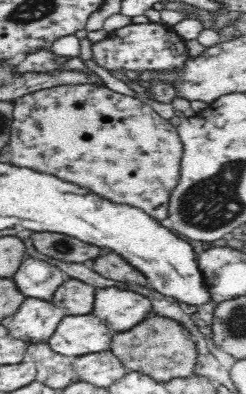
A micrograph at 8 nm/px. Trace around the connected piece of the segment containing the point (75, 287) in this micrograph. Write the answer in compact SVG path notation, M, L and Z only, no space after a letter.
M67 278L56 289L50 302L70 315L92 314L96 289L83 281Z

